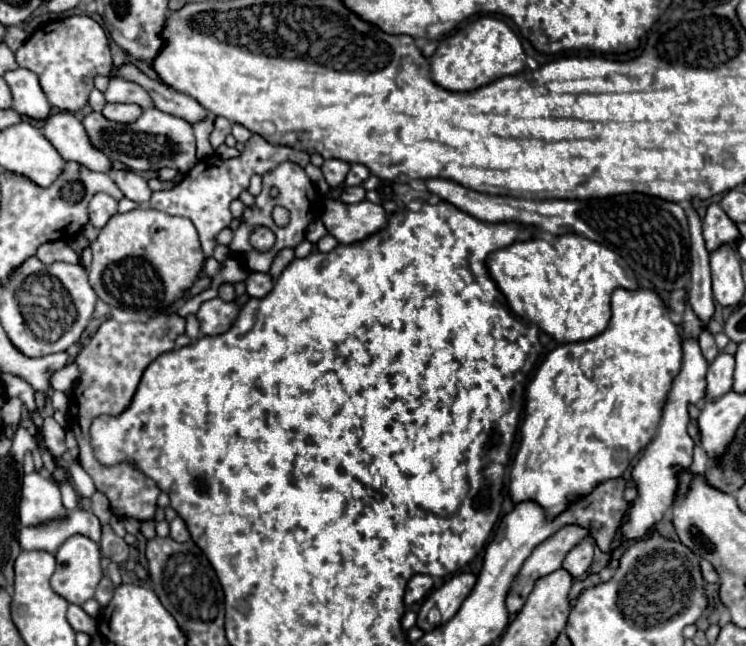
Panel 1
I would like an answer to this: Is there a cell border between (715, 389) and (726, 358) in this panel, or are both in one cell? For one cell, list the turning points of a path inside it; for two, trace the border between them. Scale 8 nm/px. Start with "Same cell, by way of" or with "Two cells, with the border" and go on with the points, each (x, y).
Same cell, by way of (719, 371)

